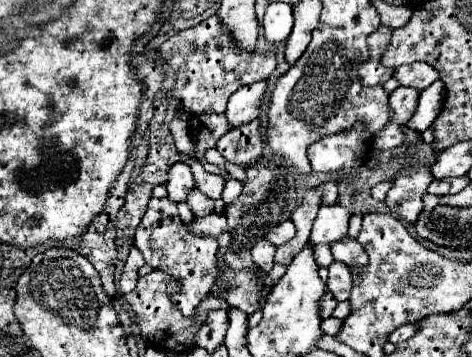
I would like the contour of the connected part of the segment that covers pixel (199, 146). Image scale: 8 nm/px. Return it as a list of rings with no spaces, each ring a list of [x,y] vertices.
[[[204,112],[200,116],[192,116],[190,118],[190,136],[192,136],[192,142],[196,146],[196,154],[198,154],[198,160],[202,162],[202,166],[212,172],[212,174],[220,174],[220,176],[228,176],[228,172],[224,168],[216,168],[212,164],[208,164],[204,160],[204,150],[208,148],[214,148],[216,146],[216,140],[226,134],[230,130],[230,124],[226,120],[224,114],[214,114],[214,112]]]

